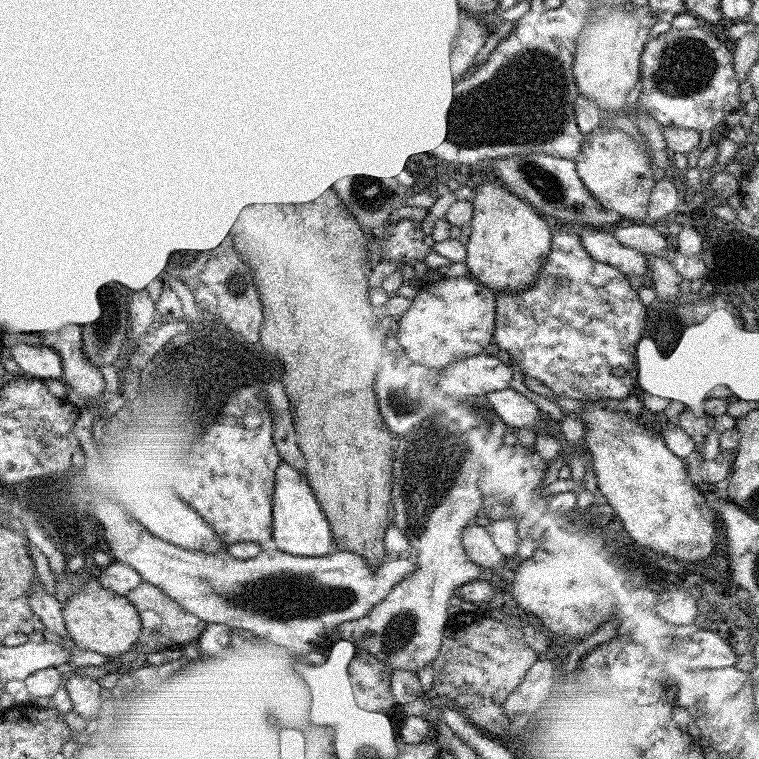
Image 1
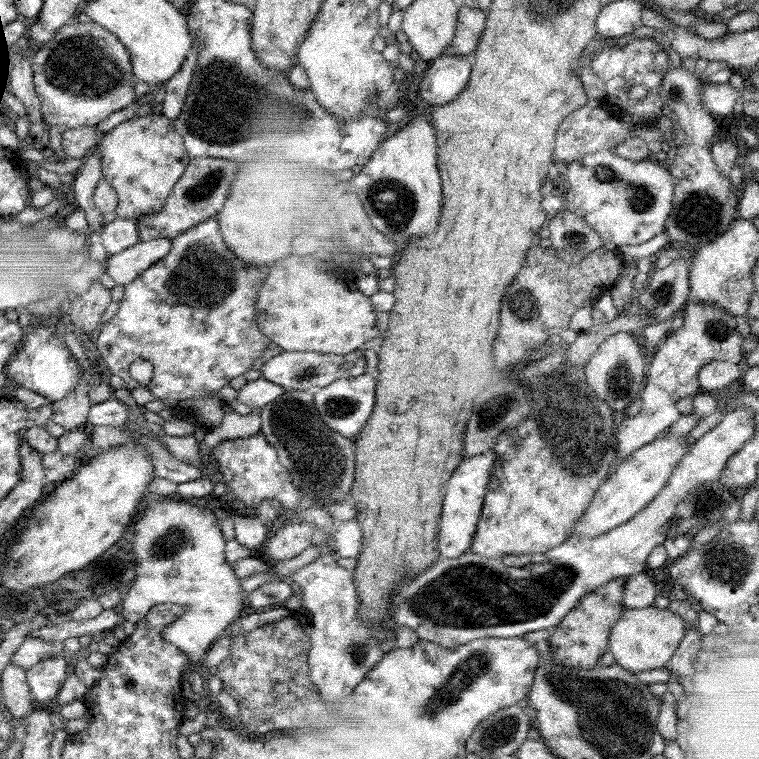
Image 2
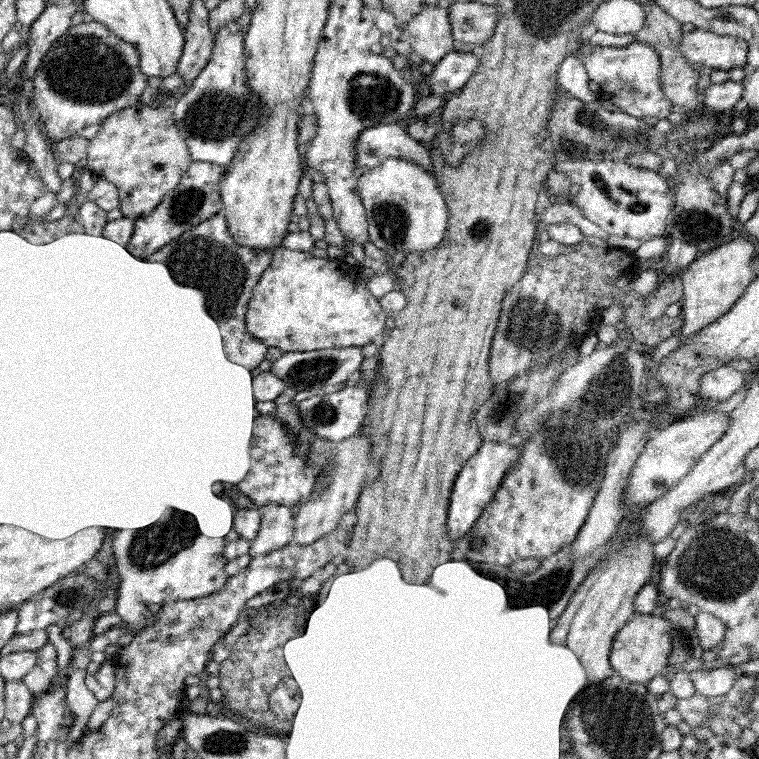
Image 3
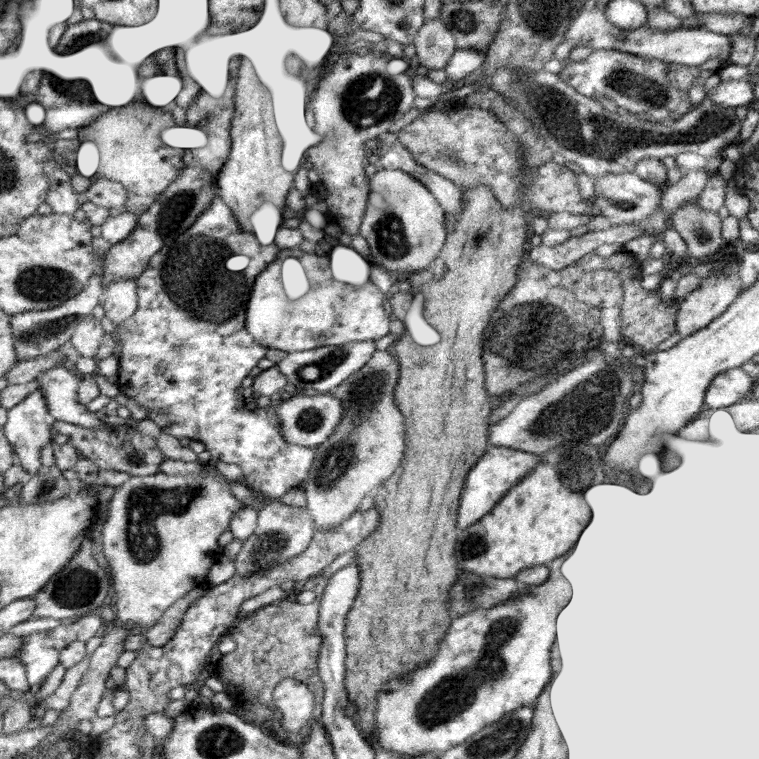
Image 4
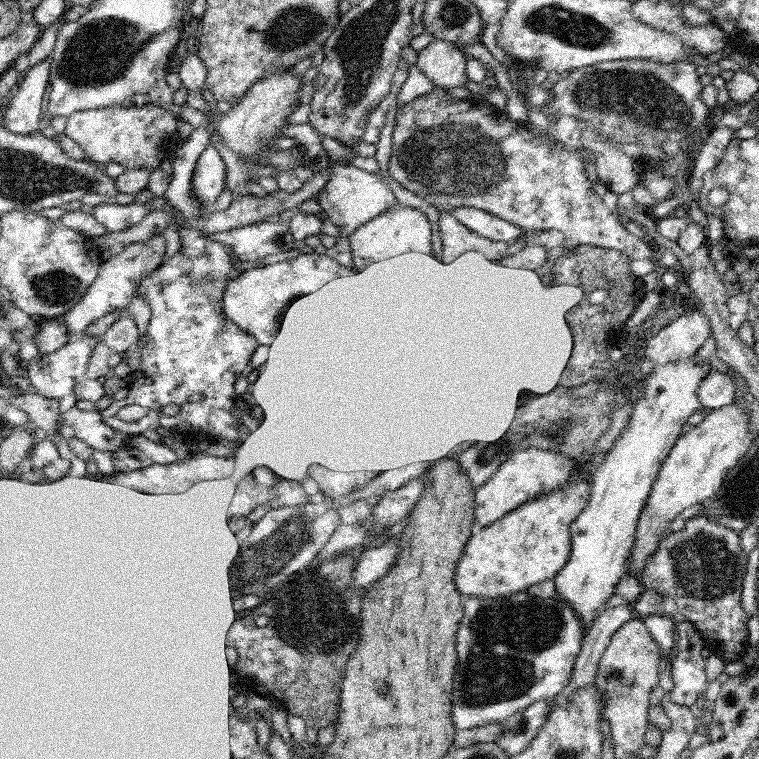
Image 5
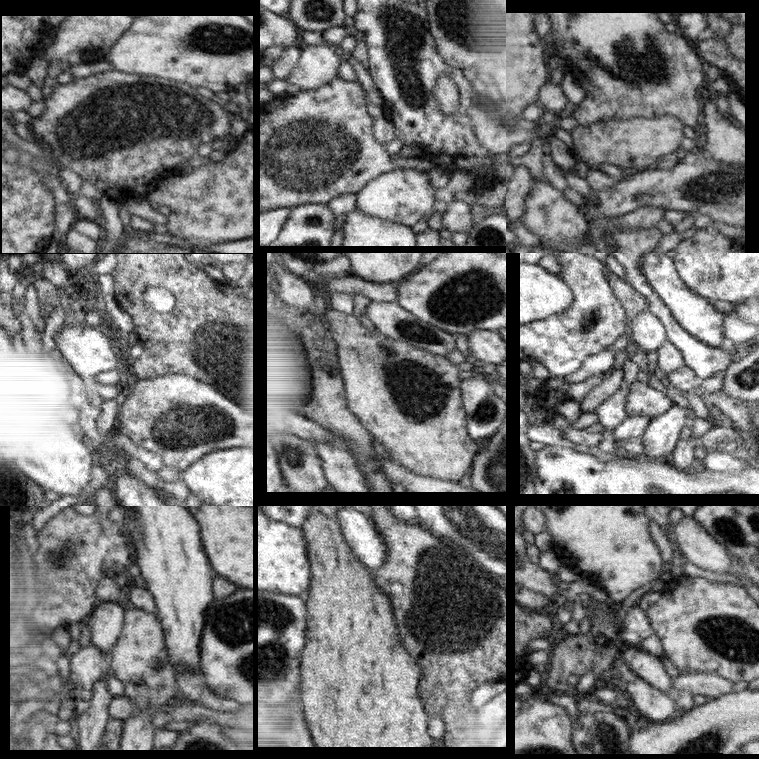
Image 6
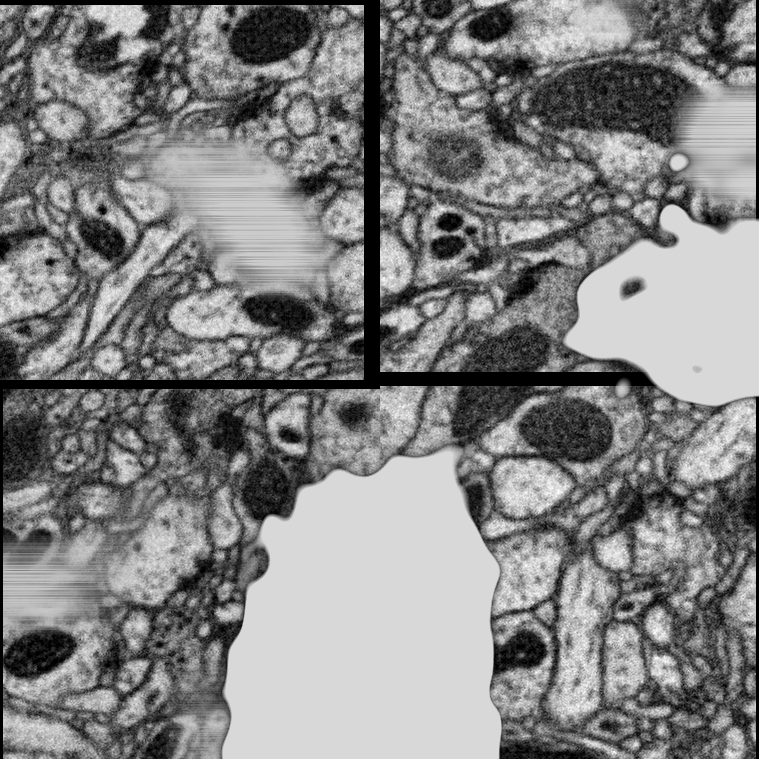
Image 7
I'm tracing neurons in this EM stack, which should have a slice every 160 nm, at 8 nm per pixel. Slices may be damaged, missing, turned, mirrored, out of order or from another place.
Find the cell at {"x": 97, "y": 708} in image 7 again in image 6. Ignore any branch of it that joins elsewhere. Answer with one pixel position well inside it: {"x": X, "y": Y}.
{"x": 711, "y": 685}

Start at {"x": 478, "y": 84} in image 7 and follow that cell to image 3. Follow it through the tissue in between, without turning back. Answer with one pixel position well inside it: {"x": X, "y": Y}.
{"x": 430, "y": 34}

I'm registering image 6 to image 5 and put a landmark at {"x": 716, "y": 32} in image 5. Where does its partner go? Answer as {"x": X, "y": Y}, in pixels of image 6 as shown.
{"x": 44, "y": 47}

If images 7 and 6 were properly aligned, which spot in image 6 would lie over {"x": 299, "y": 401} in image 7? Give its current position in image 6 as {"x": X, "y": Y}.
{"x": 474, "y": 378}

